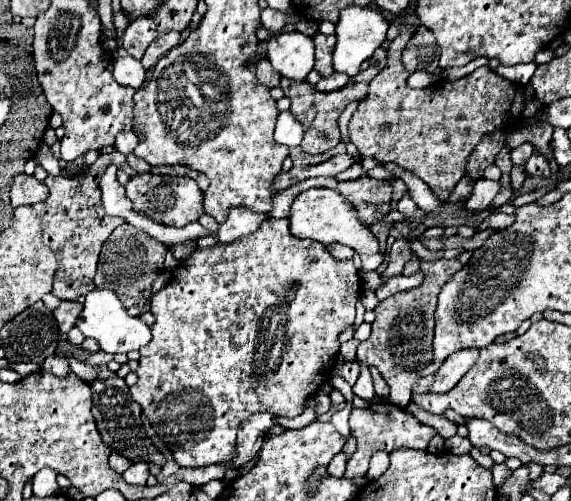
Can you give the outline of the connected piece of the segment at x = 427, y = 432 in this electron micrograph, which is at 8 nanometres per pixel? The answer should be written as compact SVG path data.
M371 403L367 409L353 409L351 419L349 419L351 431L357 437L357 451L355 455L347 461L347 471L345 477L363 477L369 467L369 459L375 451L395 451L401 447L411 447L411 449L427 449L429 441L437 435L437 431L429 425L419 423L415 417L407 415L403 409L387 403Z

